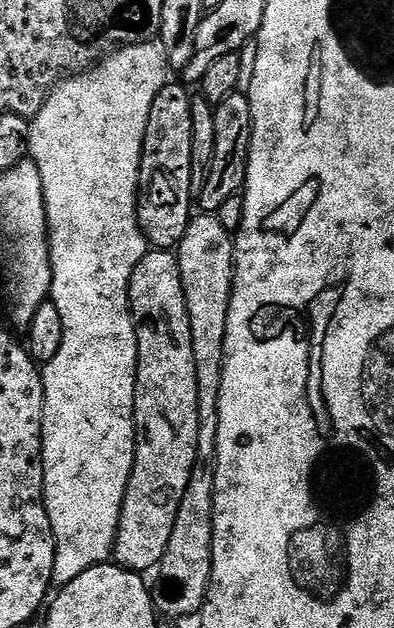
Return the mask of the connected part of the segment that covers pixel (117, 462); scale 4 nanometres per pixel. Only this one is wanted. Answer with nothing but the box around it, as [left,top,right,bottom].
[29,41,168,589]

